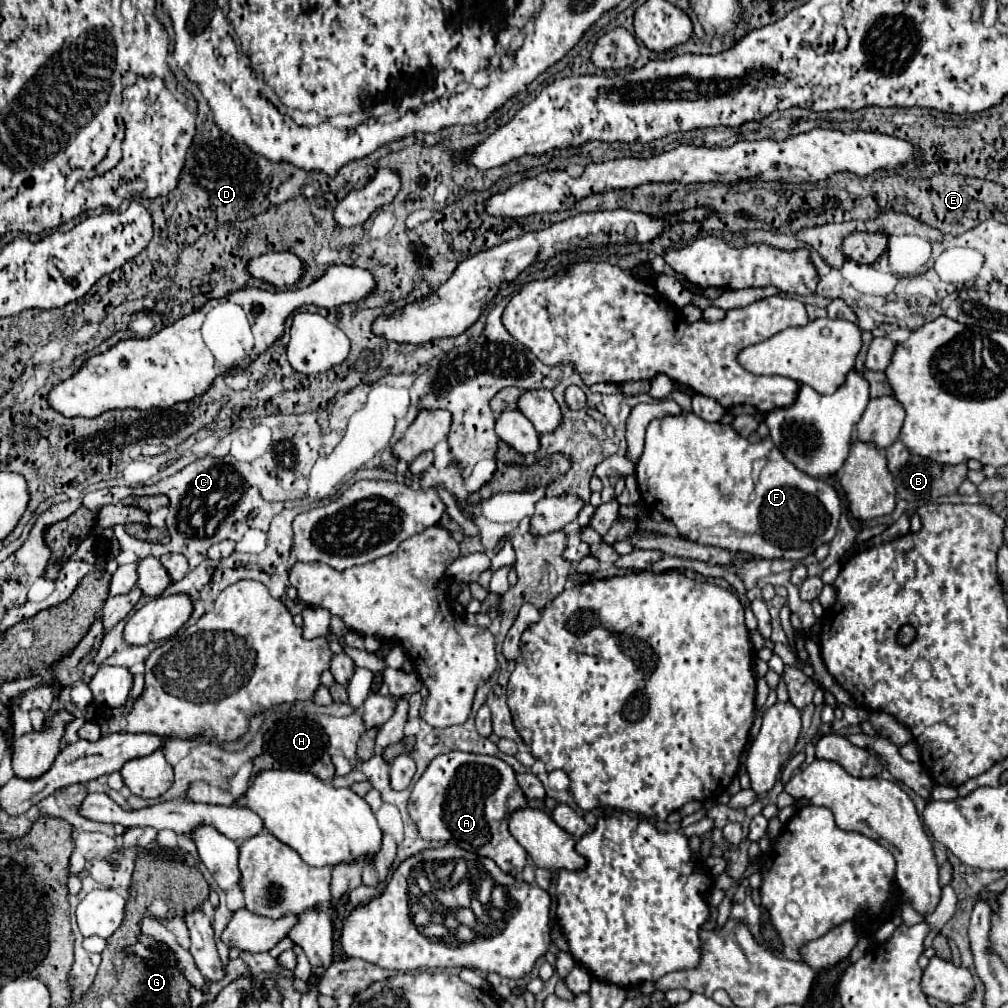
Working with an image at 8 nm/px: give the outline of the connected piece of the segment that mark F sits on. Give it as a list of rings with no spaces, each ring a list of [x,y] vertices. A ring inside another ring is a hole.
[[[696,414],[666,416],[652,420],[646,430],[644,454],[636,464],[636,478],[644,502],[668,520],[672,520],[678,532],[700,544],[726,548],[730,552],[746,552],[756,558],[766,560],[802,560],[812,554],[820,544],[830,542],[838,528],[838,518],[842,510],[840,496],[834,486],[810,478],[780,452],[772,450],[774,442],[770,436],[752,444],[746,438],[738,436],[732,426],[716,422],[704,422]],[[766,458],[768,464],[762,468],[758,484],[752,480],[752,462]]]

